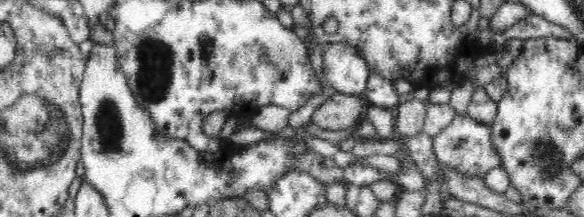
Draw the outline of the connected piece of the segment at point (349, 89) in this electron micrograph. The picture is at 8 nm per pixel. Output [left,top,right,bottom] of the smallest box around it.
[323,43,372,96]

